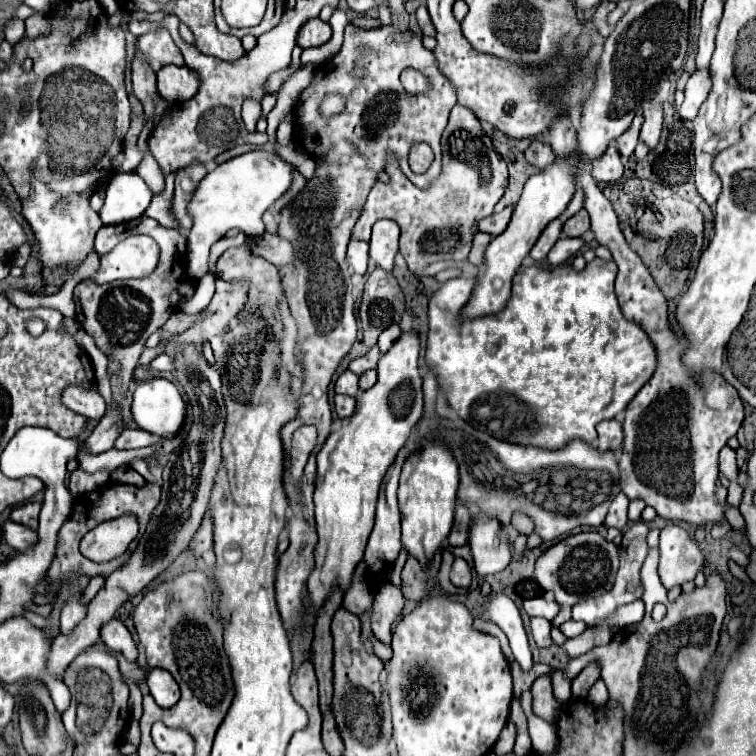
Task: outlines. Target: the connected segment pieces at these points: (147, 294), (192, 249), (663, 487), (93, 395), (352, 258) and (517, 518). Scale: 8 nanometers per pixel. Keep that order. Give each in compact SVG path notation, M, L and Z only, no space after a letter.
M141 216L137 220L131 220L131 222L123 222L123 224L115 224L115 226L103 226L101 232L97 232L97 240L95 240L95 252L105 254L117 242L125 240L127 236L145 234L145 232L161 248L159 266L155 268L155 272L151 276L137 278L137 280L109 282L103 286L97 286L93 280L83 280L81 284L77 284L75 294L73 294L73 300L77 306L77 320L83 326L83 330L95 340L99 350L103 350L109 358L115 358L117 362L121 362L119 378L123 382L123 388L127 388L129 380L133 378L133 370L137 366L139 354L143 352L145 340L155 330L159 330L169 320L169 316L177 310L177 304L179 304L177 286L179 286L179 274L183 272L183 268L175 268L177 242L185 239L185 237L180 234L179 230L165 228L149 216Z
M253 150L231 158L211 170L197 186L187 212L193 220L193 228L187 236L187 272L191 278L207 274L209 248L221 240L229 230L241 228L247 236L263 234L263 212L287 192L291 186L291 166L277 154Z
M587 170L579 172L577 186L585 190L585 210L591 216L591 232L595 234L595 240L611 250L613 260L619 266L615 292L621 312L629 322L639 324L647 332L657 352L657 368L653 376L625 410L625 440L619 458L621 488L629 500L645 500L667 520L685 520L697 526L721 524L725 520L725 502L715 498L715 480L719 476L717 458L719 450L741 428L745 418L743 402L735 388L715 372L705 372L701 382L691 378L691 372L681 362L685 344L667 324L667 300L639 254L635 254L625 242L611 202L603 196Z
M71 386L63 392L63 402L69 404L71 410L75 410L77 414L89 420L101 420L105 414L105 400L95 390L83 390L83 388Z
M351 240L349 248L347 248L347 262L353 266L353 270L357 274L365 274L367 272L367 252L369 252L369 244L363 240Z
M518 512L513 515L511 524L520 534L530 535L534 530L533 522L527 516L520 515Z

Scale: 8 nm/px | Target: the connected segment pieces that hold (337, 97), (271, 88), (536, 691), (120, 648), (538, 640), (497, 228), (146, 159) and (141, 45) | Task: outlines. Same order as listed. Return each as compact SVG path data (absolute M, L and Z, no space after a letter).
M327 94L319 106L321 116L335 116L339 112L343 112L345 108L345 98L341 94Z
M287 66L287 68L283 68L283 70L275 72L275 74L271 74L271 76L267 78L267 82L265 82L267 92L269 92L269 94L279 92L279 88L283 86L283 82L285 82L285 80L287 80L291 74L293 74L293 66Z
M539 676L531 686L531 694L533 694L533 714L541 716L547 722L553 722L559 714L561 704L553 696L549 676Z
M115 618L111 622L107 622L101 628L101 640L109 650L123 654L129 662L137 660L137 646L123 622L119 622Z
M531 618L531 634L533 634L533 640L539 648L549 648L553 644L551 636L549 636L549 630L551 630L551 622L549 620L543 620L543 618Z
M507 206L507 208L501 210L499 214L491 214L489 218L483 218L483 220L479 222L479 230L481 230L481 232L487 232L487 234L491 234L491 236L499 236L499 234L507 228L507 224L509 224L509 220L511 220L511 214L513 214L513 206Z
M141 134L137 144L139 144L139 150L143 152L143 160L137 166L137 174L147 182L147 186L153 190L153 194L157 194L157 192L163 190L165 178L163 178L163 172L161 172L159 164L155 162L155 158L151 156L151 152L147 148L147 134Z
M159 29L138 37L136 50L143 54L143 58L151 64L151 68L155 72L167 64L175 64L175 66L185 64L179 48L165 29Z

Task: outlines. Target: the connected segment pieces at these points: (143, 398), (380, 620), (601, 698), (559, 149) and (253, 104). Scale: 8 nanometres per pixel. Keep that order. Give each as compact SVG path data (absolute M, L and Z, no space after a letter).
M155 378L137 386L131 414L141 430L159 438L175 438L185 420L185 402L175 384Z
M383 582L375 594L373 614L371 614L371 628L375 636L389 644L391 642L391 624L403 610L403 594L391 582Z
M599 680L591 690L589 690L589 696L587 700L591 700L595 706L603 706L607 700L609 700L609 694L607 694L607 688L605 684Z
M567 114L557 116L551 122L549 128L549 144L553 146L553 152L563 158L563 156L571 156L575 150L575 130L571 128L571 120Z
M245 98L243 102L243 122L249 132L255 132L255 122L261 116L261 104L253 98Z

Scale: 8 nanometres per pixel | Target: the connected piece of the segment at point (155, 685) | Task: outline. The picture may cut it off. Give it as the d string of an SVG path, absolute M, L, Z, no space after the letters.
M153 668L147 676L147 686L161 708L171 708L179 700L179 686L167 670Z

